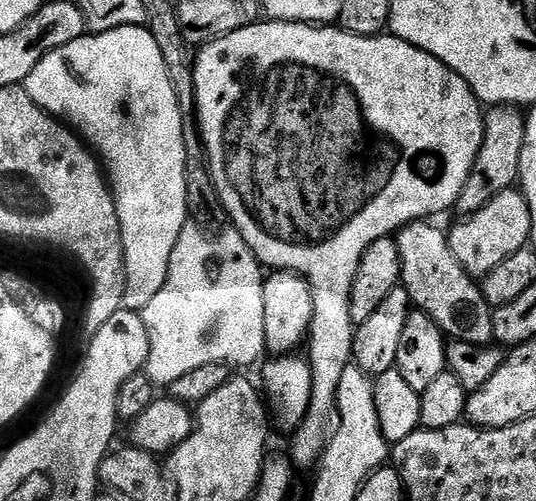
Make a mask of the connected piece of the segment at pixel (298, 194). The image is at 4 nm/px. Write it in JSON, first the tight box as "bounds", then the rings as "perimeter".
{"bounds":[193,19,485,467],"perimeter":[[[261,19],[254,24],[245,25],[239,31],[217,37],[214,41],[208,41],[206,45],[200,46],[200,48],[196,50],[195,60],[193,62],[193,74],[195,75],[195,99],[197,100],[195,124],[197,126],[197,132],[201,134],[201,141],[205,145],[205,154],[209,160],[209,174],[215,183],[215,191],[219,195],[221,205],[225,208],[226,218],[231,222],[232,228],[236,229],[239,235],[243,235],[247,247],[251,247],[251,251],[257,256],[258,261],[261,262],[266,270],[292,271],[298,273],[301,277],[304,277],[313,292],[313,327],[309,330],[307,338],[307,349],[309,345],[307,360],[309,367],[312,370],[313,391],[311,393],[311,403],[309,409],[307,409],[306,418],[303,419],[302,425],[291,437],[291,440],[293,440],[291,458],[294,466],[301,467],[301,465],[310,465],[310,467],[313,467],[320,462],[323,451],[329,446],[329,440],[333,437],[333,430],[337,424],[337,392],[339,391],[339,379],[343,379],[343,371],[347,371],[347,367],[353,360],[353,335],[355,326],[351,319],[351,291],[353,290],[353,284],[355,283],[355,275],[359,271],[359,263],[363,259],[367,247],[371,247],[371,243],[375,243],[375,239],[393,237],[394,234],[404,229],[405,226],[412,225],[414,221],[433,219],[433,216],[435,216],[436,213],[445,213],[448,209],[452,210],[454,206],[456,206],[459,195],[463,191],[463,187],[467,183],[467,179],[475,167],[475,159],[479,155],[479,147],[483,147],[483,131],[485,130],[485,113],[483,112],[483,105],[482,102],[477,100],[477,97],[471,91],[471,87],[468,83],[465,82],[458,73],[451,71],[439,59],[435,59],[435,55],[431,55],[427,51],[423,51],[419,47],[415,47],[403,39],[399,39],[392,35],[360,37],[359,35],[349,33],[346,29],[340,27],[322,27],[317,23],[306,23],[304,21],[275,21],[272,19]]]}

